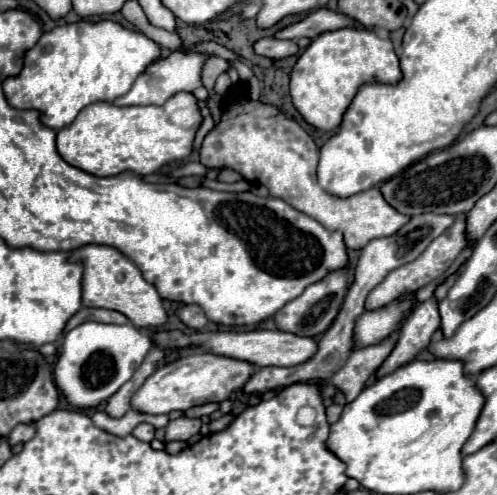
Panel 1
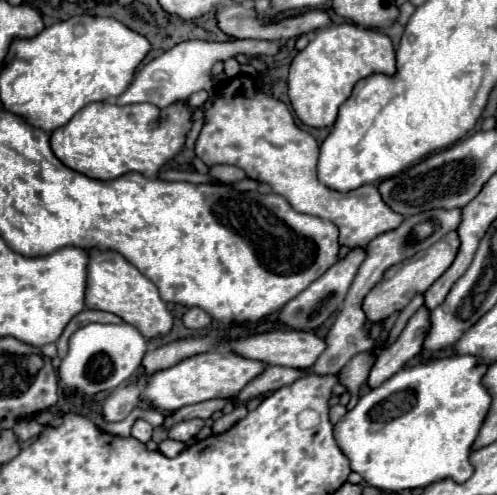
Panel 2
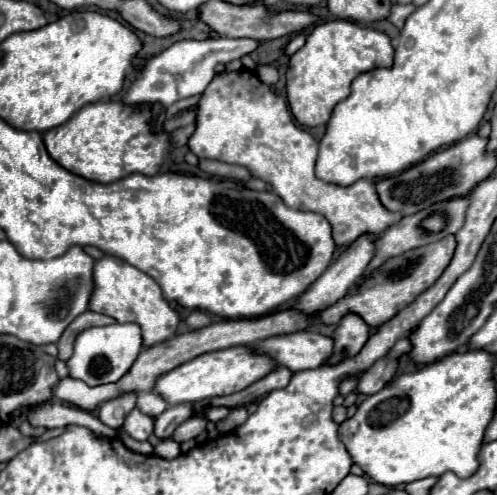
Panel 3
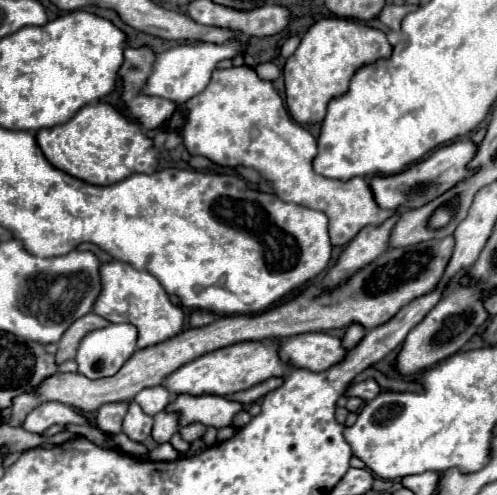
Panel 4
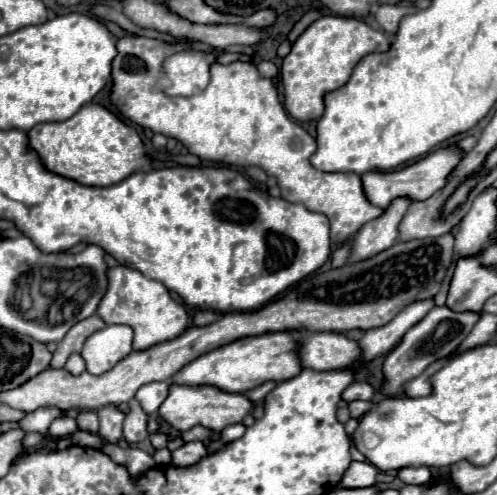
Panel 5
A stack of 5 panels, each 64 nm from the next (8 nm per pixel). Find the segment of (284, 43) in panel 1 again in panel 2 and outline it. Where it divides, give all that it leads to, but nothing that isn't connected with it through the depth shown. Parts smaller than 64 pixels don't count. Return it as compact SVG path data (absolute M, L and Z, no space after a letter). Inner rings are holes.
M186 40L166 50L162 56L150 60L128 86L128 90L116 98L116 104L138 104L150 102L158 108L168 108L178 100L186 100L190 94L206 90L210 92L214 86L212 66L216 62L226 62L238 54L258 56L258 54L276 54L282 42L266 42L266 40L226 40L226 42L204 42L204 40Z

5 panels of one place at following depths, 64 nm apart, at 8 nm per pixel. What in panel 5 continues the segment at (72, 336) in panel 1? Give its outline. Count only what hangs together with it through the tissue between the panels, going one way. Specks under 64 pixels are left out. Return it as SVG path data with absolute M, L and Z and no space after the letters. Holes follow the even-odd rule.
M118 324L106 326L100 332L94 332L82 348L86 370L90 374L108 372L130 352L132 352L132 328L118 326Z

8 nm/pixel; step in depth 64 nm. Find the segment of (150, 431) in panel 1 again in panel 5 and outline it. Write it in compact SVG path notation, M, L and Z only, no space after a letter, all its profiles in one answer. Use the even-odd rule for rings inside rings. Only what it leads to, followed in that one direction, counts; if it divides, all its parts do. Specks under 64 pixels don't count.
M132 398L128 402L130 406L130 412L126 414L126 420L124 420L124 438L130 446L142 442L144 438L148 438L148 432L146 432L146 412L140 408L140 404Z

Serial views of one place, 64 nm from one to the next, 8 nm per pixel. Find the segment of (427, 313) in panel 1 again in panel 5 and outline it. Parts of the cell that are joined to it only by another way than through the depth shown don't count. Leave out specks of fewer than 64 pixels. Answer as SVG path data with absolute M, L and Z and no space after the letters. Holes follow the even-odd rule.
M352 382L344 394L342 394L342 400L344 402L354 402L354 400L370 400L374 396L374 388L366 382Z

